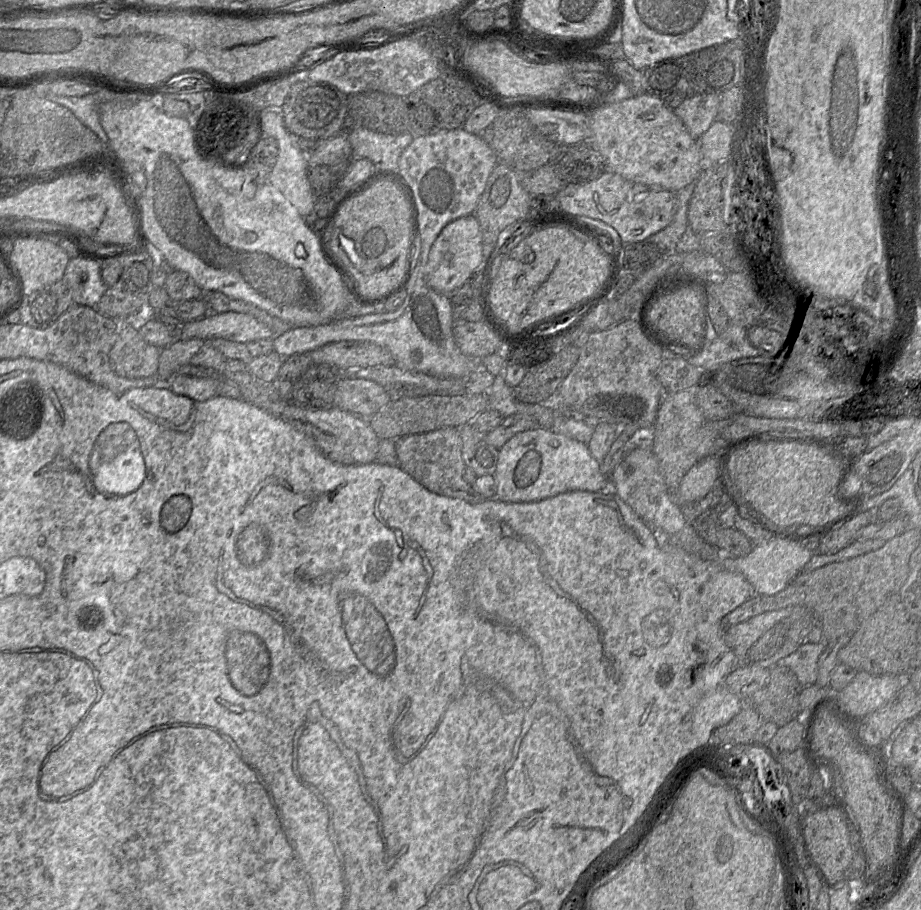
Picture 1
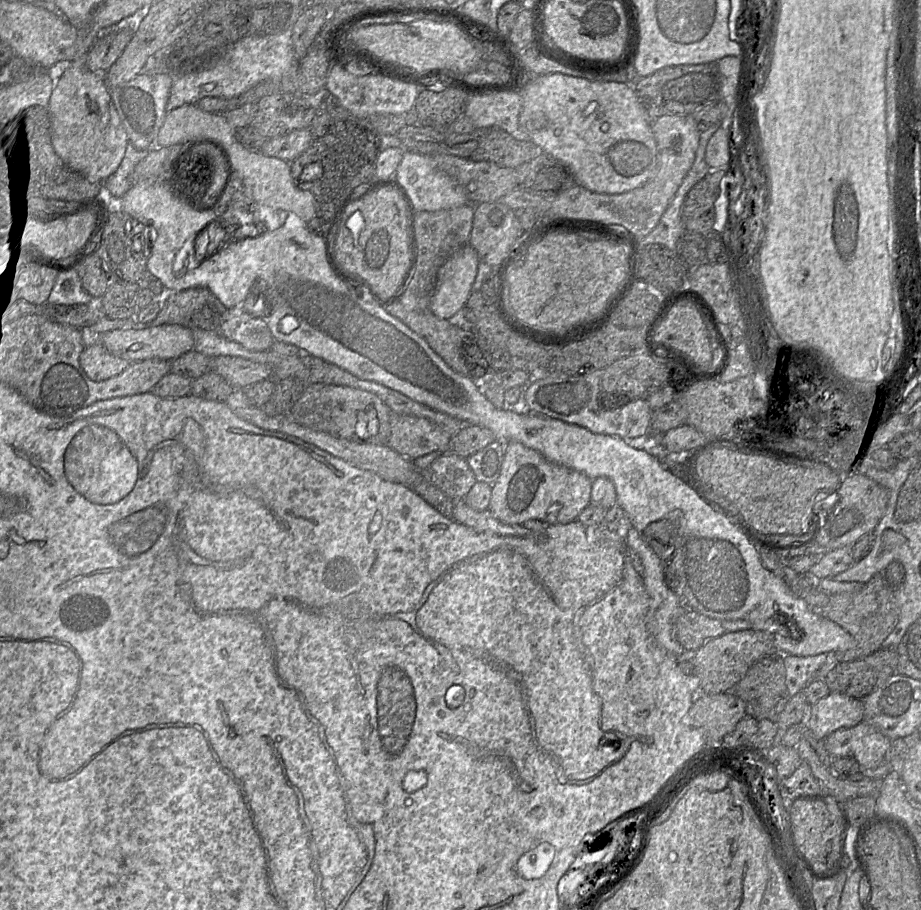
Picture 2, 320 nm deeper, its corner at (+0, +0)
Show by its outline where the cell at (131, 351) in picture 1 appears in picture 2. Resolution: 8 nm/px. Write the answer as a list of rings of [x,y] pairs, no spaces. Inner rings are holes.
[[[101,343],[89,345],[80,355],[80,364],[87,376],[101,382],[123,373],[131,363],[112,355]]]

